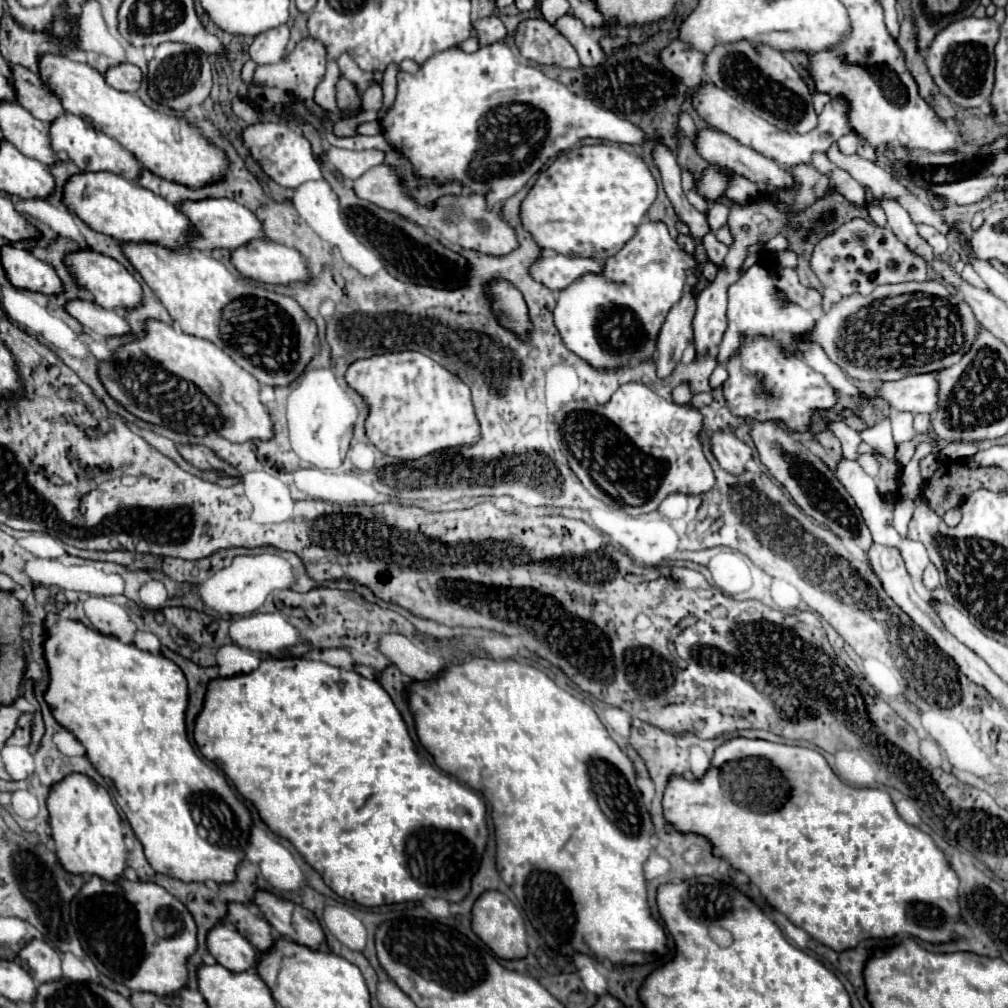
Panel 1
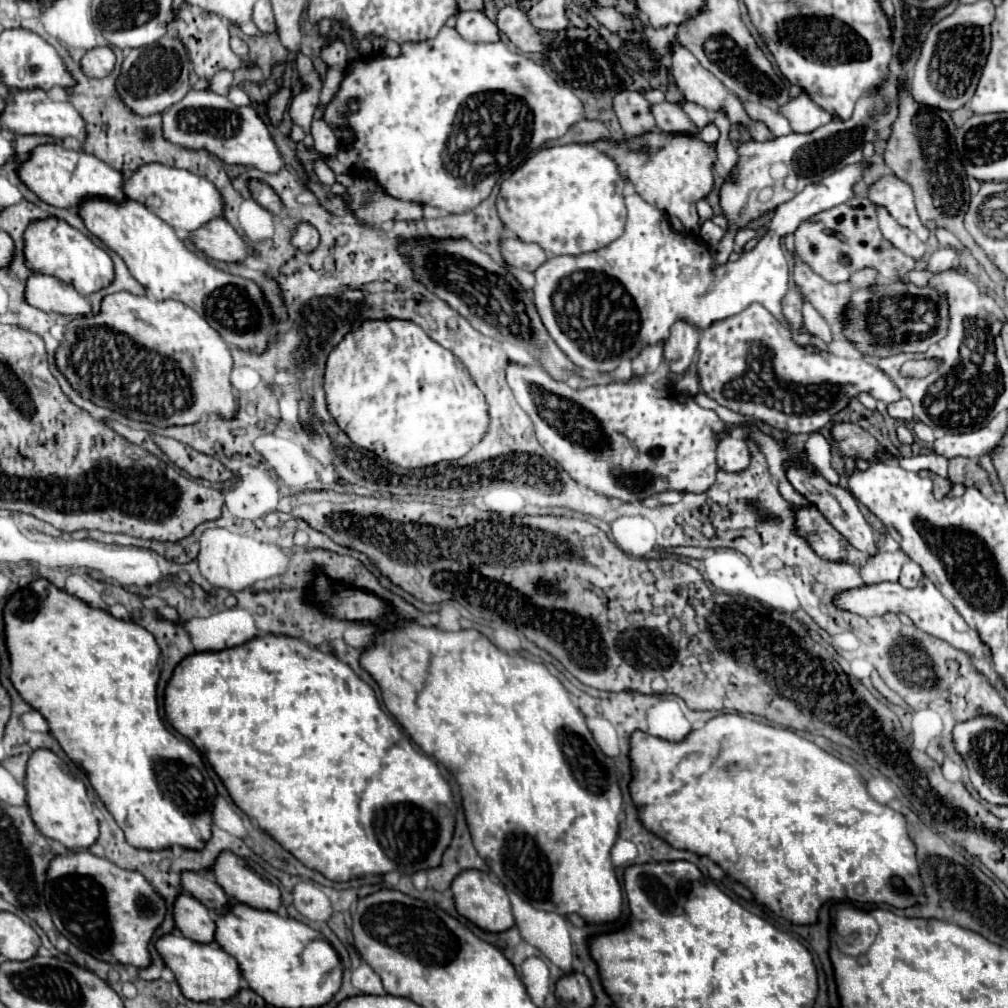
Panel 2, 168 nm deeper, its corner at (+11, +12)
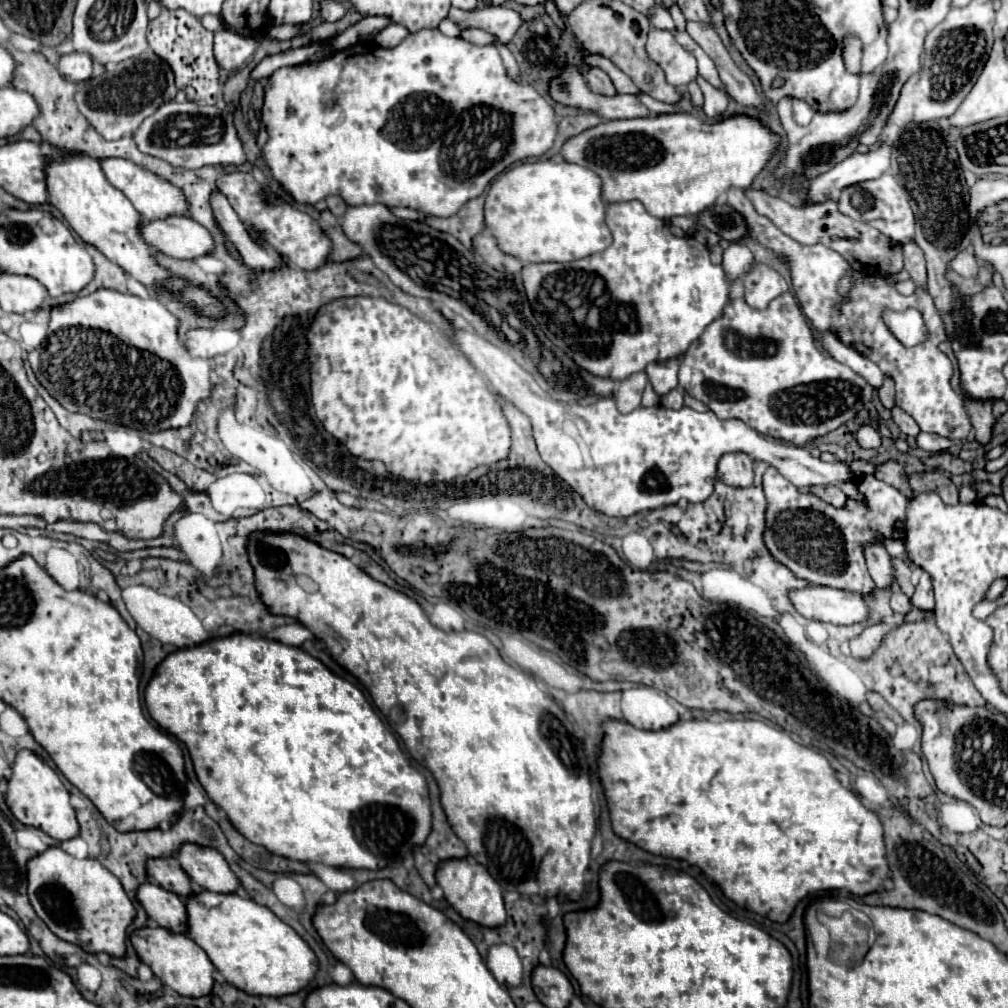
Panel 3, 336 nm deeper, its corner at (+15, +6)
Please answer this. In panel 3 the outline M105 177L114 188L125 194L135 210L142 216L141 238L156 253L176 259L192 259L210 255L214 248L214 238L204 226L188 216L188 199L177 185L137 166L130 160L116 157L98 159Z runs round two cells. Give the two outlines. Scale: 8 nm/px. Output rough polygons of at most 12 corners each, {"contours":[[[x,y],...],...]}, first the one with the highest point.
{"contours":[[[98,159],[142,219],[188,215],[177,185],[130,160]],[[188,215],[142,219],[140,234],[156,253],[197,261],[214,248]]]}

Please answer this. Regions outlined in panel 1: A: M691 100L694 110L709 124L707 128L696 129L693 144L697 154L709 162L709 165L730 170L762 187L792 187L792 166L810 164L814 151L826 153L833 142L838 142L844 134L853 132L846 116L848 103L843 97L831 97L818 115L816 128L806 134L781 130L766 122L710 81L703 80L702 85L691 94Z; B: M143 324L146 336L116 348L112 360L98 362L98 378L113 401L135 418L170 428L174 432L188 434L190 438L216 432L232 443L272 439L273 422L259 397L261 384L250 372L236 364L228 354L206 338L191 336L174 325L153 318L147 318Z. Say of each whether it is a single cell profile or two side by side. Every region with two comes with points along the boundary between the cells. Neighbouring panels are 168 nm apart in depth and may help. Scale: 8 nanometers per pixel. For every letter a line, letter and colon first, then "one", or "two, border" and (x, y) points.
A: two, border (709, 127), (711, 126), (727, 133), (742, 144), (770, 157), (789, 170)
B: one

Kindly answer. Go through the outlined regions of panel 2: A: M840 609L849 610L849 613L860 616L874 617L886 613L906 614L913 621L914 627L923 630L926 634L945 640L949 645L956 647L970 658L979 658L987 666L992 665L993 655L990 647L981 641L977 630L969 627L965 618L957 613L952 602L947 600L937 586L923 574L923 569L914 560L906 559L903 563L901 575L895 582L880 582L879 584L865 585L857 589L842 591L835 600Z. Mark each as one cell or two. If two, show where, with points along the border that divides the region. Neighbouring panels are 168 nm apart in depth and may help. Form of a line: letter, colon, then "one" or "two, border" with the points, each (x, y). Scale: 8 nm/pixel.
A: two, border (924, 575), (912, 587), (905, 587), (898, 581)

